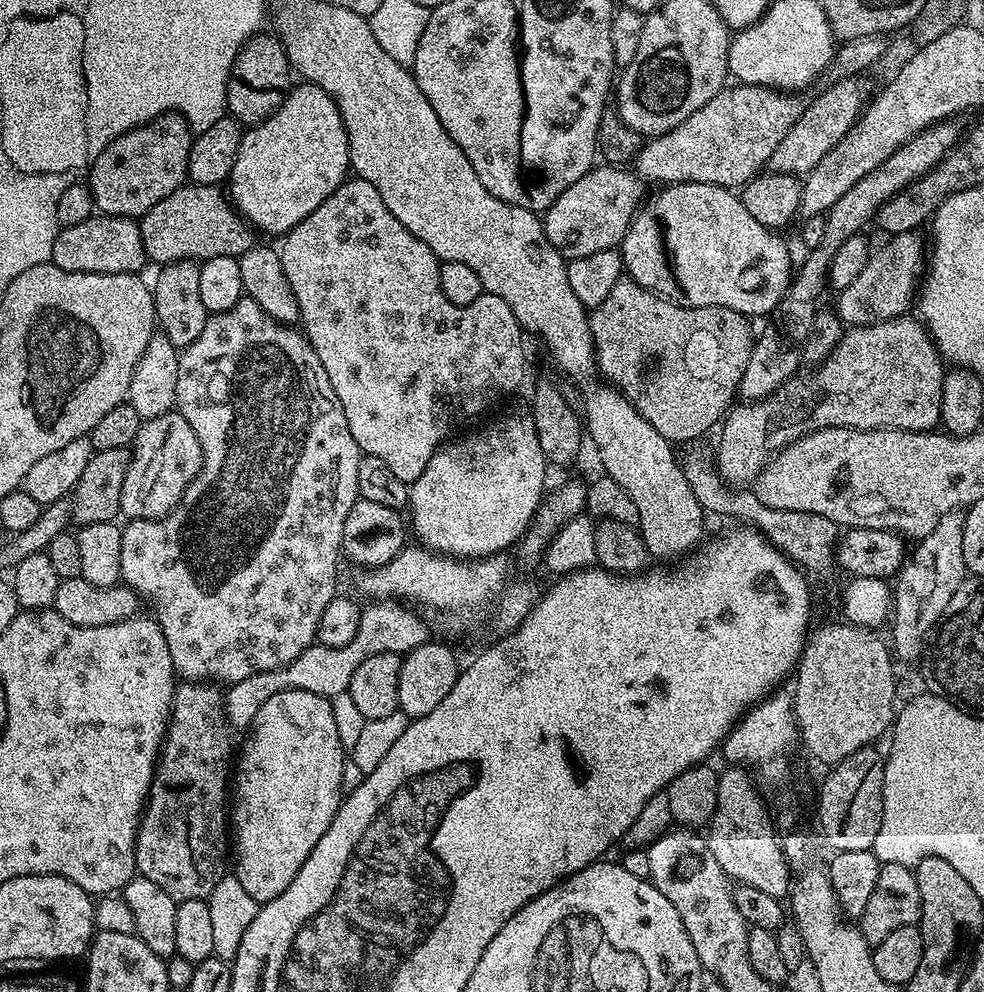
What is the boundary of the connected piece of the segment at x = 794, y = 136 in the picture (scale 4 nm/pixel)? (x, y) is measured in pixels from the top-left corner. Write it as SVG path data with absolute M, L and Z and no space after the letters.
M860 78L850 80L840 80L837 84L825 87L824 93L816 101L809 103L804 112L790 126L790 134L778 142L778 150L770 154L766 165L769 172L781 172L790 174L797 178L803 178L830 154L830 150L854 127L856 121L860 119L861 112L866 107L866 95L864 96L864 84Z

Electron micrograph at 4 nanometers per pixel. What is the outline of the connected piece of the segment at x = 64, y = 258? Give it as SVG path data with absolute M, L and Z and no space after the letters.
M93 214L86 222L78 222L69 228L60 228L54 238L51 263L71 272L139 273L140 267L146 264L139 223L130 216Z

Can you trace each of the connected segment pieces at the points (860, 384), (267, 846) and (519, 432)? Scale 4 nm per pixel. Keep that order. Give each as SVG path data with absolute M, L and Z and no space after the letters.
M905 314L893 320L867 324L861 328L848 328L840 337L836 349L824 359L823 364L809 380L797 374L784 383L779 392L761 400L740 402L724 417L722 446L716 449L714 468L724 483L731 486L748 486L776 453L787 444L801 440L819 428L897 428L911 432L930 432L940 424L942 388L946 364L936 344L919 319Z
M297 688L282 690L271 696L268 701L262 702L246 735L248 737L244 740L244 749L241 752L239 749L238 759L234 764L234 795L230 800L230 828L234 833L234 860L236 856L234 874L238 878L238 882L242 882L242 887L245 888L246 894L250 894L250 898L263 902L278 898L278 894L282 894L282 890L286 890L286 886L290 886L290 882L294 882L294 874L298 874L298 870L302 870L302 862L306 862L306 858L310 858L314 846L318 846L318 838L322 838L322 834L326 834L330 822L334 822L334 814L340 809L342 799L342 772L346 761L346 750L338 738L338 725L334 722L331 699L327 696L310 694L310 690L298 690Z
M512 416L509 420L500 420L497 424L488 424L485 428L480 428L477 432L472 432L469 436L462 437L461 440L449 439L437 448L434 455L430 458L430 462L426 462L426 470L422 470L422 474L418 474L418 478L408 489L407 511L409 513L412 512L412 520L410 516L411 531L412 528L416 531L416 536L420 539L417 541L423 547L429 548L431 552L438 552L441 556L479 558L481 556L495 556L503 553L505 550L511 549L519 541L520 537L524 535L525 530L532 522L532 515L536 513L536 509L540 506L540 501L546 495L546 489L544 489L544 466L546 467L546 457L539 445L535 426L531 419L528 418L519 420L518 417Z

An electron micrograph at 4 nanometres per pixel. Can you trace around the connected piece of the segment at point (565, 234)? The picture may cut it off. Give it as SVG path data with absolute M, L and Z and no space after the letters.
M624 166L603 167L593 167L592 171L578 178L578 182L562 190L558 199L543 213L544 233L565 257L585 256L603 248L616 248L628 233L637 207L636 199L640 196L641 177L627 172Z

